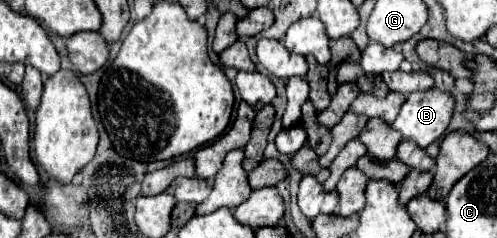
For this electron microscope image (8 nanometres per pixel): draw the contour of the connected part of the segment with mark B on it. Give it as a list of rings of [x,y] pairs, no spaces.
[[[430,89],[428,93],[412,93],[402,105],[398,117],[390,125],[402,135],[402,139],[414,141],[422,149],[442,137],[450,123],[454,109],[454,97]]]

